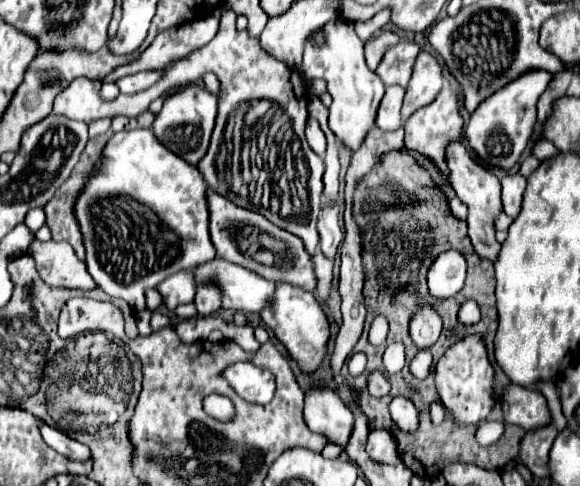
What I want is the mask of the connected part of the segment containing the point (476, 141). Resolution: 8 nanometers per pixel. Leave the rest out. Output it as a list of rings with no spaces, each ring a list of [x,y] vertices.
[[[531,70],[485,98],[477,110],[471,114],[465,134],[469,140],[469,146],[477,152],[481,160],[485,160],[491,166],[511,168],[517,164],[521,152],[525,150],[537,122],[537,100],[545,92],[547,84],[551,82],[553,74],[547,70]]]

